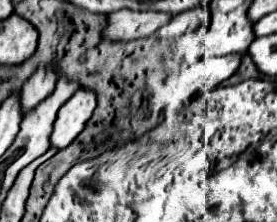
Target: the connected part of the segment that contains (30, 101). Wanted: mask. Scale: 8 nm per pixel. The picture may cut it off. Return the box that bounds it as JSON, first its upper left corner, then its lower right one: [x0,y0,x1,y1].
[21,66,59,112]

